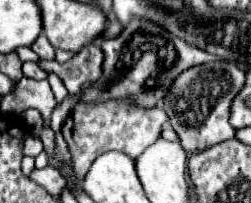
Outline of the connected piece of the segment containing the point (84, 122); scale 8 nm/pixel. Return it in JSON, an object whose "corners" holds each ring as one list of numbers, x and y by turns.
{"corners":[[108,100,100,104,76,104,62,126,62,136,72,156,74,176,78,178,78,182,82,182,86,172,90,170,90,164,102,152,118,150,126,152,130,158,136,158,160,138,162,126,168,122,168,118,170,116,166,116,166,110,162,108,138,108,134,104,118,100]]}

